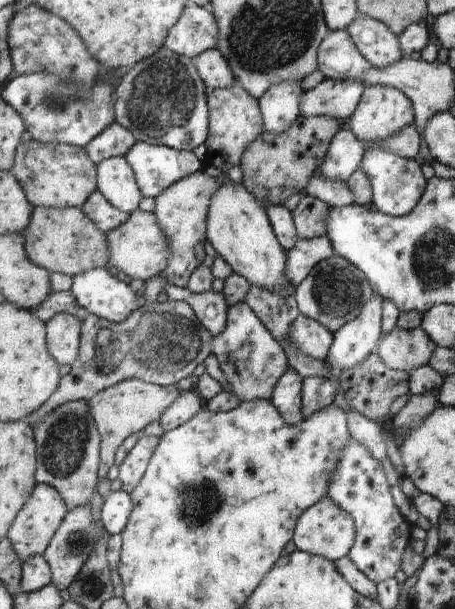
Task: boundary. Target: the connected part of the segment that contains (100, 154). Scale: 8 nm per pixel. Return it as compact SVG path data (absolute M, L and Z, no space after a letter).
M116 121L106 127L96 139L85 147L90 160L94 164L98 164L112 157L128 155L136 142L133 133Z

